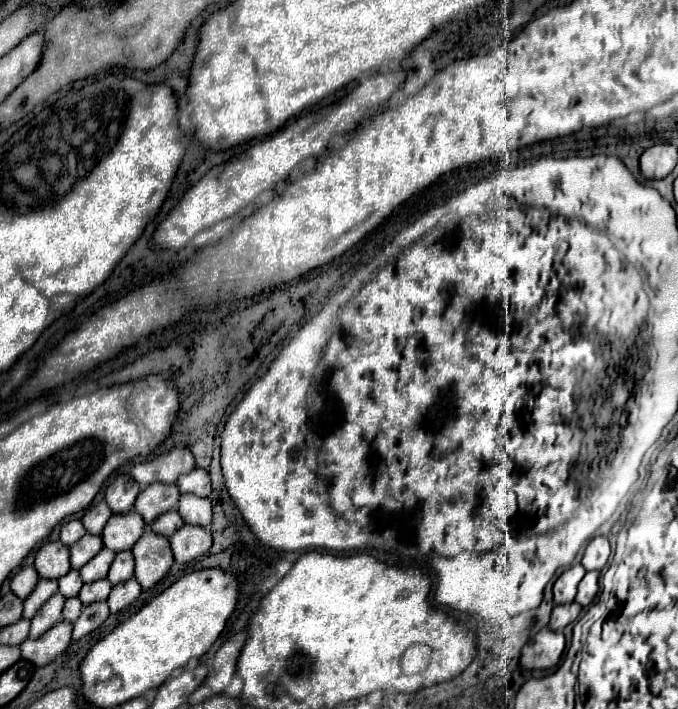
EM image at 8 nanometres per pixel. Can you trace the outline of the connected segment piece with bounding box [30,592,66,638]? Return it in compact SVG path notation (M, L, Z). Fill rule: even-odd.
M56 592L38 612L36 618L32 618L32 628L30 628L30 638L38 638L44 634L48 628L52 628L60 618L62 618L62 606L64 606L64 596Z

